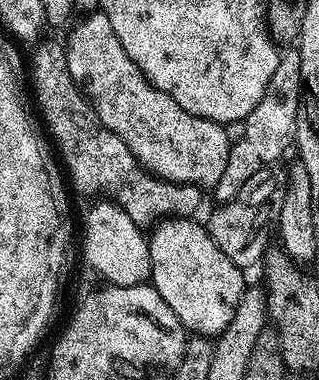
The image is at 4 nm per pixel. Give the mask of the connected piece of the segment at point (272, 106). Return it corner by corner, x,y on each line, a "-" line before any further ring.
290,47
279,56
276,63
276,71
272,74
272,79
268,79
268,87
264,91
264,97
256,107
247,115
243,124
241,133
237,134
236,140
231,144
230,154
228,155
228,164
224,166
224,175
220,175
218,184
213,186
212,193
218,196
219,202
230,201
256,175
256,171
265,169
278,163
278,160
286,153
286,148
291,148
292,142
296,137
298,128
298,104
302,101
302,72
300,71
300,55
297,48

